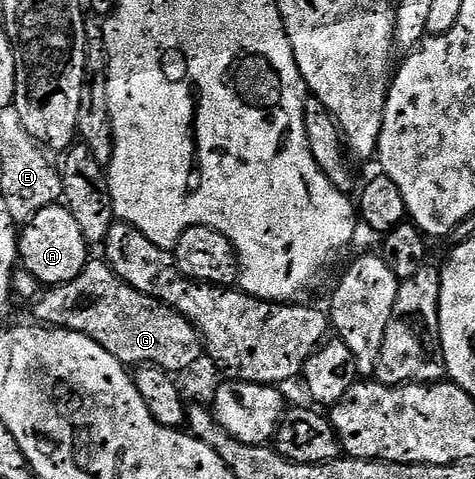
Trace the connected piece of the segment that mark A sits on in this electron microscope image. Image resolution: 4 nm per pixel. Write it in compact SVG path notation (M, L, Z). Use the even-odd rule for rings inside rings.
M62 204L47 206L31 217L22 227L19 239L18 261L22 269L28 270L44 287L60 286L80 274L89 261L89 244L77 228L77 220Z

